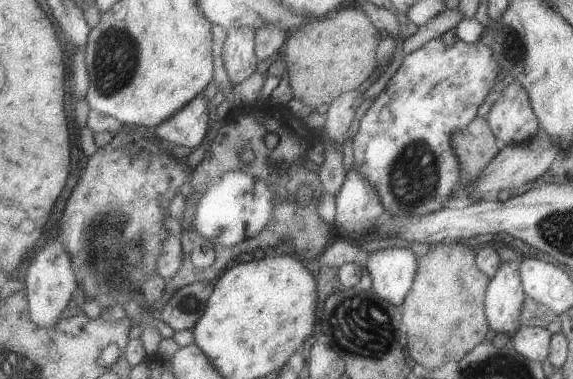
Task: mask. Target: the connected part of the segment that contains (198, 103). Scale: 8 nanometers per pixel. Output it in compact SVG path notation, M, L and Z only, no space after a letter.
M202 91L184 108L160 123L156 134L172 146L180 145L194 151L204 142L211 118L209 100Z

